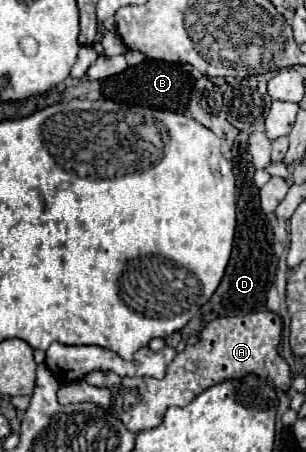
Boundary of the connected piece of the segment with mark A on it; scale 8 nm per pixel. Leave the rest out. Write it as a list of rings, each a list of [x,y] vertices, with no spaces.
[[[258,311],[236,317],[218,317],[202,333],[200,343],[186,345],[184,351],[176,355],[168,373],[162,381],[150,377],[124,377],[116,387],[92,387],[84,379],[72,381],[58,389],[58,399],[62,405],[68,403],[92,403],[106,409],[110,415],[116,415],[128,431],[144,431],[158,427],[168,407],[188,405],[204,389],[220,383],[224,379],[240,379],[246,373],[268,379],[276,389],[290,389],[290,367],[278,353],[282,321],[272,311]]]

